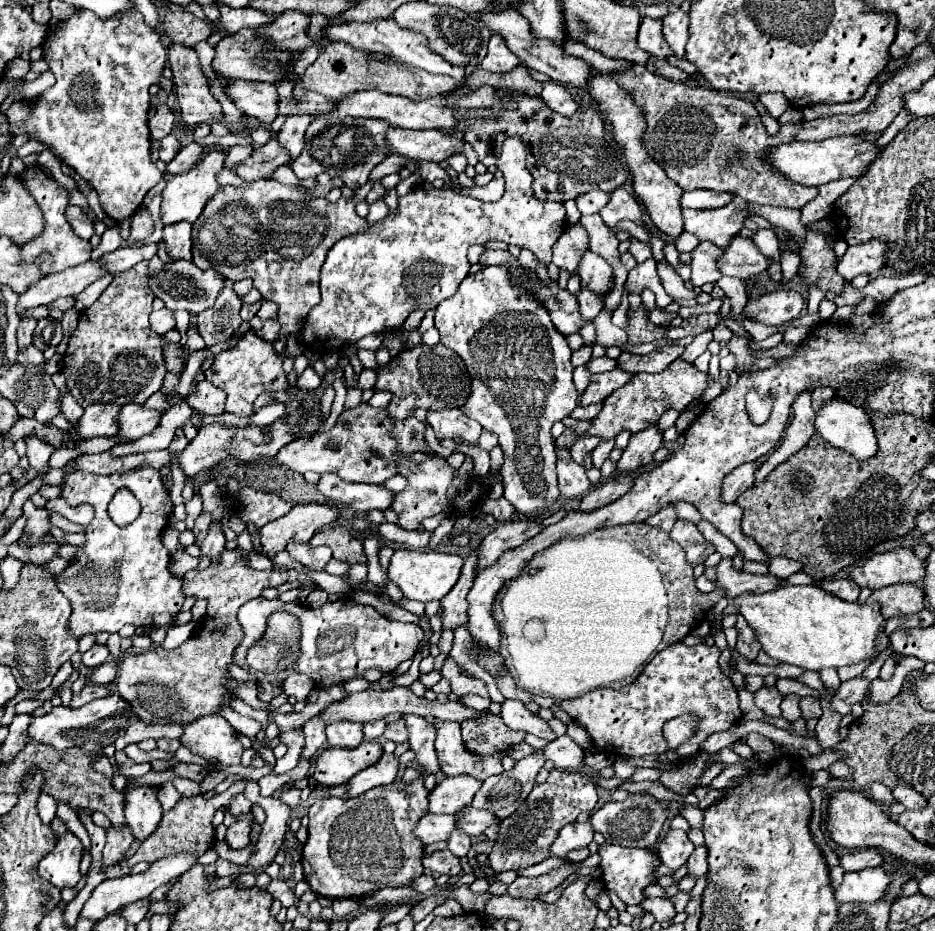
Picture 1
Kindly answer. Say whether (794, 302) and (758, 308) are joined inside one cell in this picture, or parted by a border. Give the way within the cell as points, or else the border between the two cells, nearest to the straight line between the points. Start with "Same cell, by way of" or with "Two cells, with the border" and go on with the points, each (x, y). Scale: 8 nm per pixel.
Same cell, by way of (776, 303)

